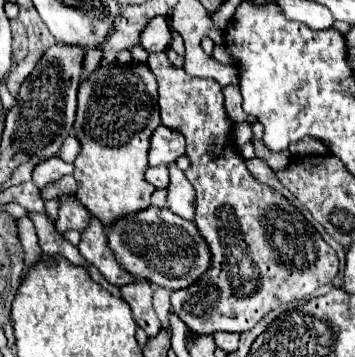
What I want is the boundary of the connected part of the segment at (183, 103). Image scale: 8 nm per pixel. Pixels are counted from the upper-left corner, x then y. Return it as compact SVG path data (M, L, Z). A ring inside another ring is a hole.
M165 52L150 53L147 64L158 78L158 104L162 124L186 136L186 156L190 168L184 172L196 190L196 228L204 236L212 252L212 268L204 272L204 280L196 280L192 288L172 292L172 310L182 322L198 334L214 332L246 332L274 308L302 300L316 288L332 282L338 274L336 252L324 242L318 230L292 206L280 192L258 182L246 168L246 158L232 142L232 120L224 108L222 86L212 78L188 76L184 68L174 68Z

